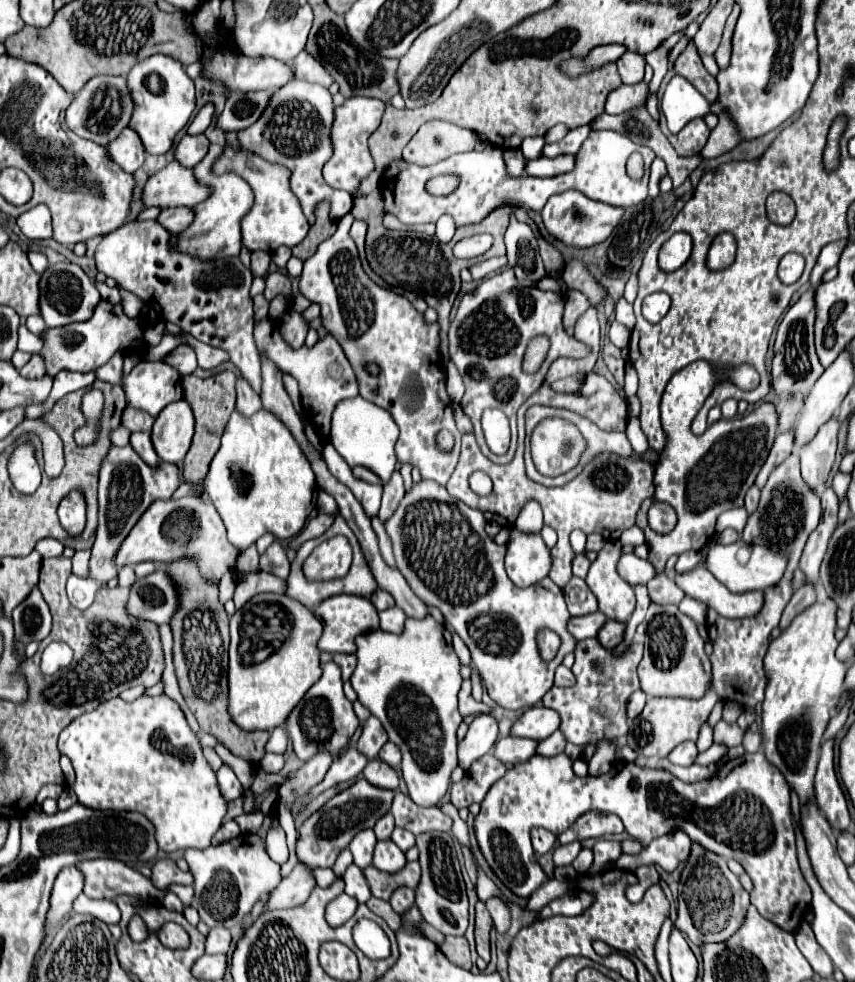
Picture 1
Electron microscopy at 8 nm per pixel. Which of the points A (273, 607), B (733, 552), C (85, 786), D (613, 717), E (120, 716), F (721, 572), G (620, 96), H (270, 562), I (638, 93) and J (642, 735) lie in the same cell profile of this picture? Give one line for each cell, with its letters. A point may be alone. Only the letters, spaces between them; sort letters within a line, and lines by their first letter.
A
B F
C E
D
G I
H
J

